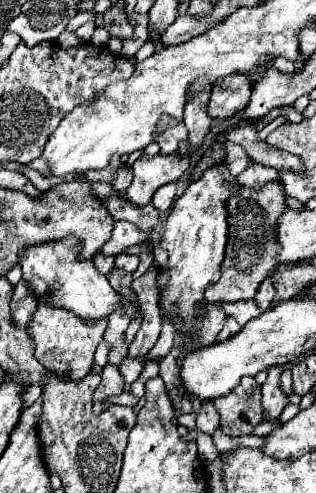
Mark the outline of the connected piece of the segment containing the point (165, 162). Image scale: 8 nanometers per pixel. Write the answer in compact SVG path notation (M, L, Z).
M142 155L132 165L132 185L126 189L126 199L134 205L150 203L154 191L170 181L176 181L186 169L190 167L188 157L176 155L156 155L146 157Z

